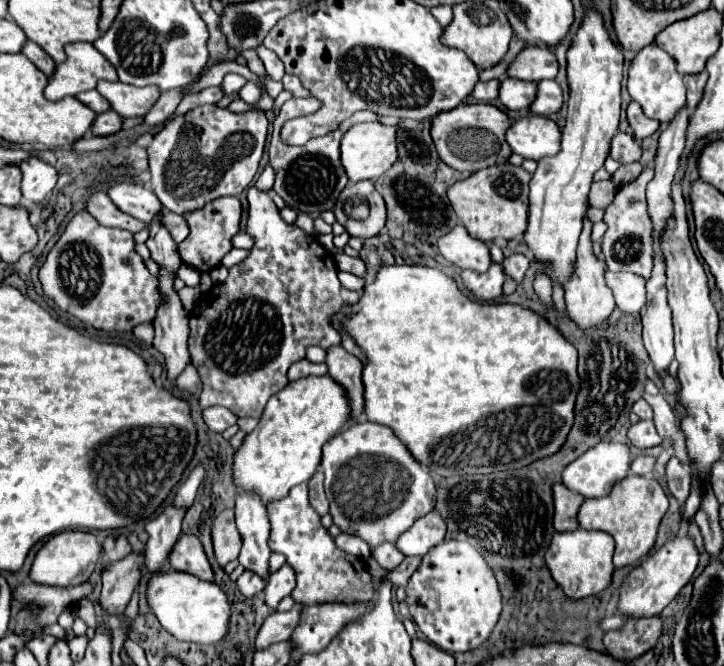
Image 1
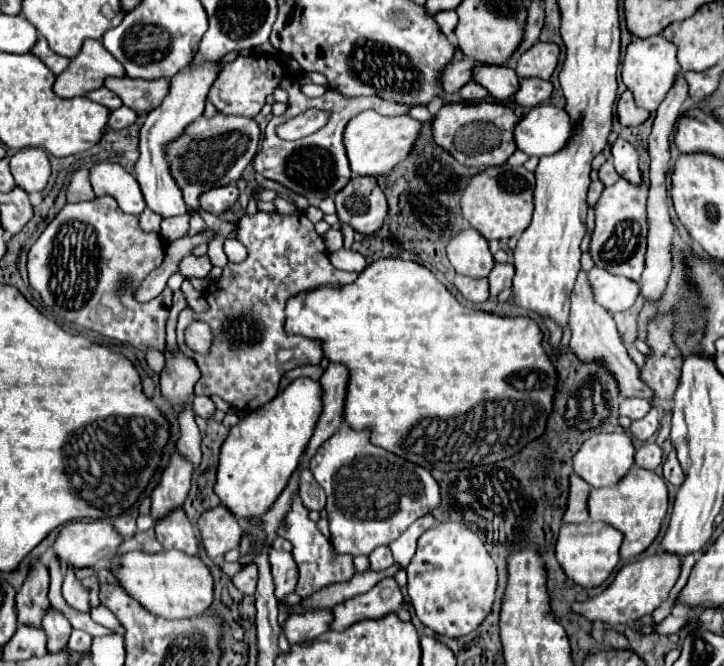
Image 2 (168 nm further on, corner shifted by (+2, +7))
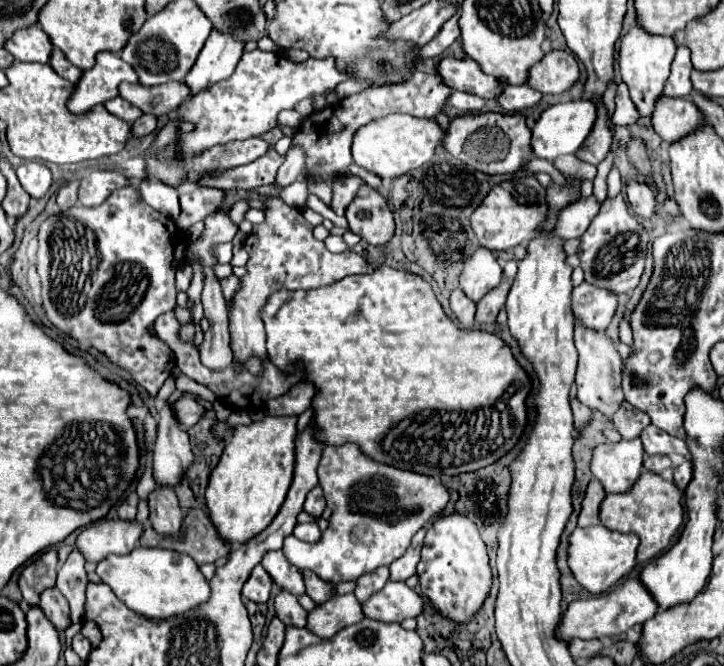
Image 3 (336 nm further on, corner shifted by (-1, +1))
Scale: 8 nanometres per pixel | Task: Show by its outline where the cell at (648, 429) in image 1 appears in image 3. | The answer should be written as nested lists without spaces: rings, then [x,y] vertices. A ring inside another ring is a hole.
[[[648,425],[648,427],[642,431],[640,439],[642,439],[644,451],[646,451],[648,455],[672,455],[672,453],[690,455],[688,445],[686,445],[682,439],[668,435],[666,431],[658,429],[656,425]]]

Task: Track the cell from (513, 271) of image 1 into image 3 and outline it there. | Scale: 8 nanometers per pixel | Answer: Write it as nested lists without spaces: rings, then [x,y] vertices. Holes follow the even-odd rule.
[[[502,281],[498,285],[498,289],[490,291],[490,295],[486,295],[476,307],[476,323],[494,323],[498,311],[506,303],[508,291],[510,291],[510,283],[508,281]]]

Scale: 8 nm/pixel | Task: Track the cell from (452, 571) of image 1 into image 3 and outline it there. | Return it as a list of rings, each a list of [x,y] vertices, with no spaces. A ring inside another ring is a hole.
[[[452,513],[438,517],[426,531],[422,559],[418,563],[422,595],[444,615],[456,623],[472,619],[482,607],[492,587],[492,569],[488,565],[486,545],[474,521],[466,515]]]

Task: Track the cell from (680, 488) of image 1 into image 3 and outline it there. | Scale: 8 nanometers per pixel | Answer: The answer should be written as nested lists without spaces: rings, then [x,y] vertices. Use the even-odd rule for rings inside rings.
[[[684,461],[680,463],[676,469],[674,469],[674,483],[680,487],[680,489],[686,489],[688,483],[692,479],[692,461]]]

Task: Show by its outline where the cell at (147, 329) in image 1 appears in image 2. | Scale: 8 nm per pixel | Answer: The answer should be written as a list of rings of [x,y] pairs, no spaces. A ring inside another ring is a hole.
[[[149,347],[147,349],[147,365],[149,365],[149,369],[153,371],[153,373],[159,373],[161,369],[163,369],[163,355],[161,353],[153,353],[153,349]]]

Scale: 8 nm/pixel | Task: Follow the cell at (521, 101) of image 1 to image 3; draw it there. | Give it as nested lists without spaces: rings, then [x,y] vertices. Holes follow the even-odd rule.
[[[444,57],[438,67],[436,67],[440,79],[444,85],[456,91],[466,91],[480,95],[484,99],[496,99],[500,89],[500,81],[484,75],[472,59],[454,59],[454,57]]]

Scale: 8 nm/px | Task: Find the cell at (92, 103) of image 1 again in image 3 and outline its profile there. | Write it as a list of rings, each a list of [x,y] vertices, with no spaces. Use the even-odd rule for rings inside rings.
[[[116,97],[116,99],[106,101],[104,107],[106,107],[112,115],[116,115],[116,117],[120,117],[120,119],[124,119],[124,121],[130,121],[130,123],[136,121],[136,119],[142,115],[142,111],[140,111],[138,107],[134,107],[132,103],[128,103],[128,101],[122,99],[122,97]]]

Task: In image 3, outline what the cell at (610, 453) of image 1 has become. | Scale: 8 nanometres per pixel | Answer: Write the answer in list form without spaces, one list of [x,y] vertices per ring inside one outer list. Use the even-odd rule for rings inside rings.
[[[640,439],[600,445],[592,457],[592,473],[608,493],[626,493],[642,469],[644,447]]]

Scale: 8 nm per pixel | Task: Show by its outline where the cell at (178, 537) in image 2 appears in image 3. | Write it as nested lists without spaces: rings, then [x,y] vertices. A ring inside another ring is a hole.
[[[156,485],[148,495],[148,521],[150,525],[164,535],[176,535],[182,523],[182,509],[178,505],[178,497],[172,487]]]

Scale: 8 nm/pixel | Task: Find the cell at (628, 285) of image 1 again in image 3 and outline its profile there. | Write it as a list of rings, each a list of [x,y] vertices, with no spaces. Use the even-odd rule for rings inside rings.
[[[582,283],[572,291],[572,315],[586,329],[604,331],[616,313],[616,295],[602,291],[590,283]]]

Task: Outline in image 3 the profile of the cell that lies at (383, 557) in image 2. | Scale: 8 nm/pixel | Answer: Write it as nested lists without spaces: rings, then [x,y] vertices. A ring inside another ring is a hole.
[[[380,567],[378,571],[372,571],[372,573],[366,573],[362,575],[358,581],[356,581],[356,589],[354,589],[354,595],[358,601],[366,601],[370,599],[370,595],[374,591],[380,591],[384,587],[384,583],[388,581],[390,573],[388,573],[388,567]]]

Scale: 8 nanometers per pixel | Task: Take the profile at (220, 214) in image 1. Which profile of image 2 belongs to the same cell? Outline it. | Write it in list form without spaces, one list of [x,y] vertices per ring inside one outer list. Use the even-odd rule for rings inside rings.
[[[227,185],[223,189],[209,189],[207,193],[203,193],[199,201],[207,213],[221,215],[237,201],[237,197],[239,197],[239,189],[235,185]]]

